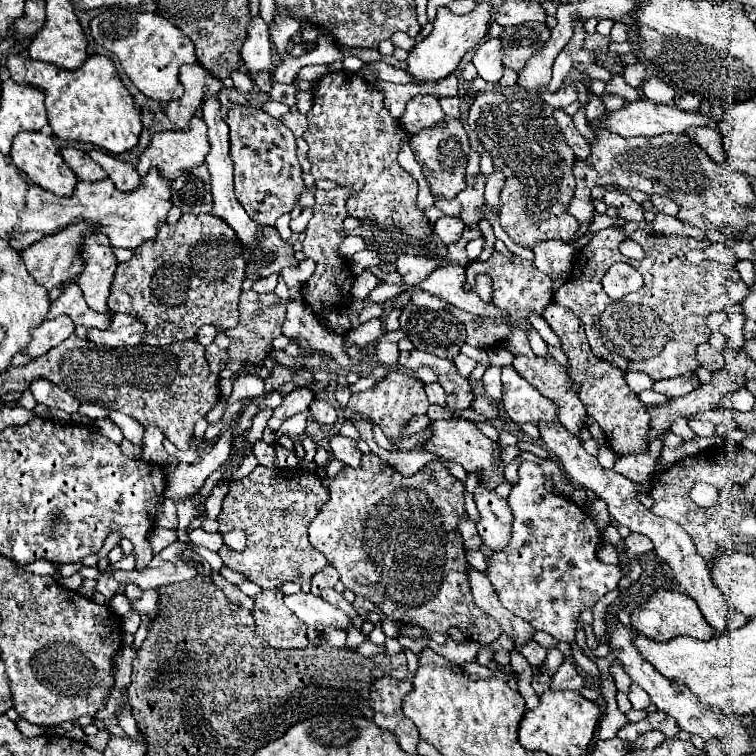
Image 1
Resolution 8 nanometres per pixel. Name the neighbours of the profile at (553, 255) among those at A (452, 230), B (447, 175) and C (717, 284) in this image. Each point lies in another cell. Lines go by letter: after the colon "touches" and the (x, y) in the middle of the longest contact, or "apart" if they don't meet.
A: apart
B: apart
C: touches (568, 275)

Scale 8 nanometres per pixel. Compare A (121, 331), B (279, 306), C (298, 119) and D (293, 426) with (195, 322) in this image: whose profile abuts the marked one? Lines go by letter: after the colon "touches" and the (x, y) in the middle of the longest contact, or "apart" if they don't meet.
A: touches (139, 319)
B: touches (238, 313)
C: apart
D: apart

